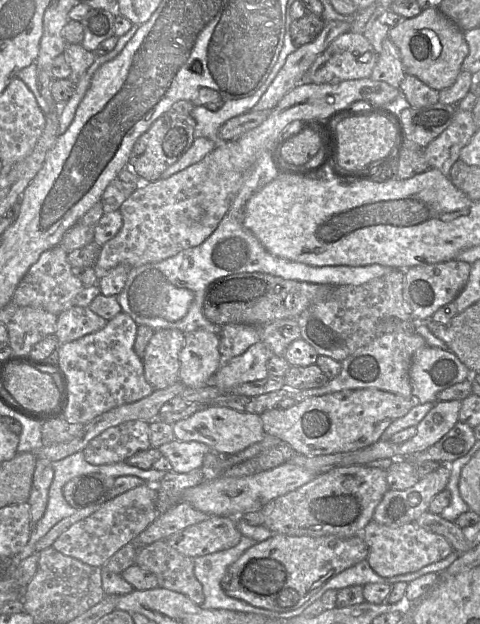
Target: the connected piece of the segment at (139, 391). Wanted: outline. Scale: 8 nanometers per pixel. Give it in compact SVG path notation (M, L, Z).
M121 311L103 329L58 346L58 364L68 382L65 420L86 424L104 412L152 393L154 389L145 379L142 358L133 348L137 327L133 319Z

